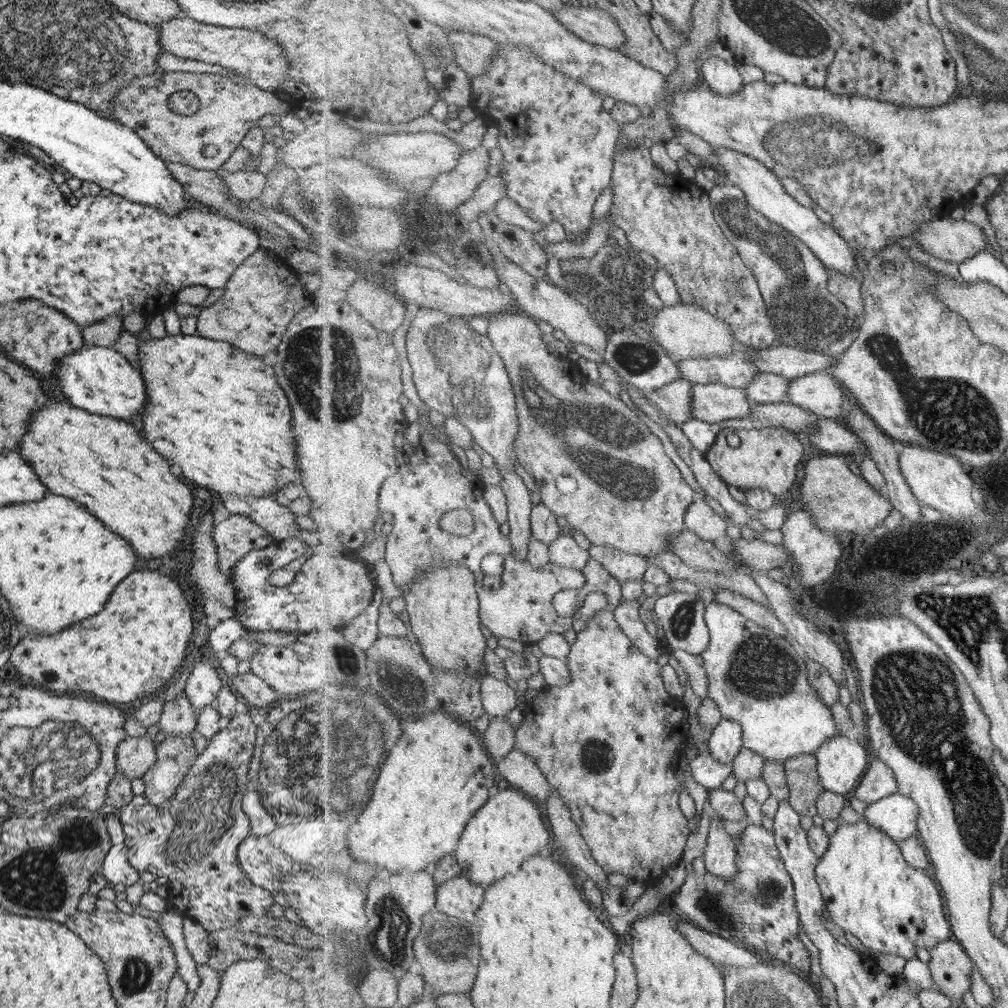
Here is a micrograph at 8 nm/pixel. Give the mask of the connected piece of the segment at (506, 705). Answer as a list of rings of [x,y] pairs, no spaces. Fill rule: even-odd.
[[[490,675],[483,676],[481,681],[482,701],[490,721],[495,717],[505,717],[517,706],[515,690],[507,682]]]

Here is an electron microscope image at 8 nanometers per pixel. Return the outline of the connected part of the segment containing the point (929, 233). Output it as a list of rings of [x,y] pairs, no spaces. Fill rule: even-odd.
[[[944,216],[918,225],[913,239],[931,256],[961,264],[979,252],[990,250],[983,230],[962,218],[954,220]]]

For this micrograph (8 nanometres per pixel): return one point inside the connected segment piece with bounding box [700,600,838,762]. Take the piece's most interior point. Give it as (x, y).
(757, 677)

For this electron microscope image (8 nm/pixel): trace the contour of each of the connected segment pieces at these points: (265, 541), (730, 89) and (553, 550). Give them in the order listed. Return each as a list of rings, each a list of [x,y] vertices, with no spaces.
[[[229,515],[212,529],[213,544],[218,556],[217,570],[231,585],[233,566],[247,552],[265,548],[274,538],[245,515]]]
[[[717,57],[703,60],[702,76],[705,84],[719,95],[735,95],[743,89],[743,78],[737,64],[727,64]]]
[[[561,533],[557,540],[549,545],[549,548],[551,562],[562,567],[571,567],[583,571],[587,561],[591,559],[587,549],[583,550],[572,535]]]

